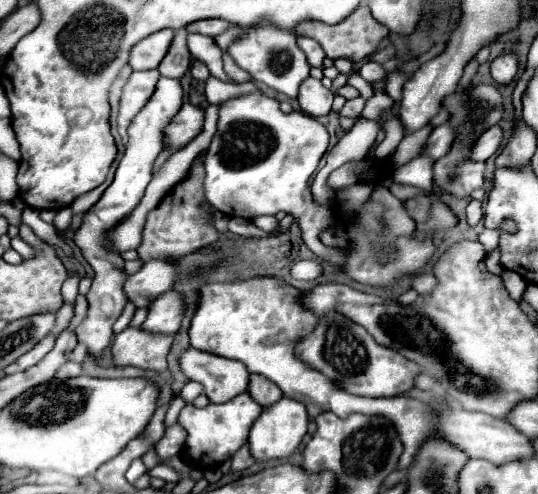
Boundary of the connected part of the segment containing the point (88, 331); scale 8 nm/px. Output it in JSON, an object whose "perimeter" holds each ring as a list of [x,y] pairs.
{"perimeter":[[[160,78],[158,80],[156,92],[152,94],[148,104],[140,110],[140,114],[136,116],[136,120],[132,120],[132,124],[128,128],[130,140],[128,140],[124,158],[120,160],[120,166],[116,170],[114,182],[106,188],[102,198],[86,212],[82,226],[74,234],[76,246],[82,250],[84,258],[88,260],[88,264],[96,272],[96,276],[92,280],[92,288],[90,288],[90,292],[86,296],[88,304],[90,304],[88,306],[88,316],[76,328],[76,336],[78,336],[78,342],[86,344],[88,352],[92,352],[96,356],[102,354],[104,348],[108,348],[108,344],[110,344],[110,340],[114,336],[112,324],[122,314],[122,308],[126,304],[124,292],[122,292],[122,284],[126,280],[126,274],[122,272],[124,260],[120,256],[114,256],[112,252],[106,250],[104,238],[106,238],[108,230],[114,224],[118,224],[120,220],[124,220],[124,216],[128,216],[136,208],[136,204],[140,202],[140,196],[144,194],[144,188],[152,180],[152,164],[154,164],[156,156],[160,154],[160,148],[162,148],[162,142],[164,142],[162,140],[164,138],[164,128],[178,114],[178,110],[182,106],[182,98],[184,98],[184,90],[182,90],[180,80],[174,80],[174,78]]]}

